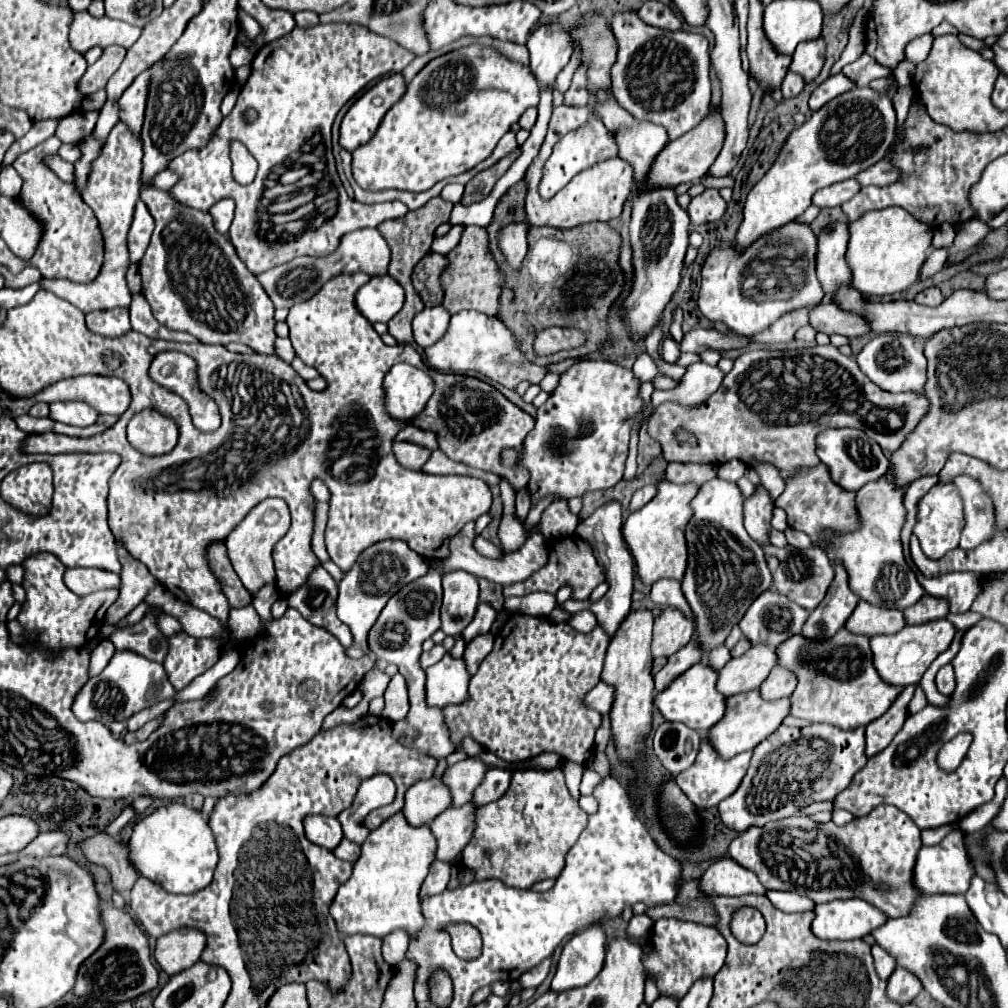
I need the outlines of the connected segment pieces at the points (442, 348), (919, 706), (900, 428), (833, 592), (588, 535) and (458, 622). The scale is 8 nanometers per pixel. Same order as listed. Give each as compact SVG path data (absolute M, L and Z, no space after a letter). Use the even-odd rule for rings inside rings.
M460 311L452 315L446 335L426 349L426 361L436 371L478 373L508 389L516 389L520 381L538 385L548 373L548 367L534 365L526 359L526 355L520 351L520 339L516 339L498 317L490 317L480 311Z
M918 685L918 687L916 687L916 691L914 691L914 697L912 697L910 705L908 705L908 711L910 711L910 713L918 713L918 711L922 711L926 705L928 705L926 695L924 695L924 691L922 691L922 689L920 689L920 685Z
M814 345L804 349L788 351L746 351L740 355L732 371L724 377L708 401L688 407L680 403L662 403L654 409L648 419L648 435L660 443L666 463L712 463L724 465L732 459L742 461L748 469L754 469L758 463L770 463L778 469L784 481L798 475L804 467L818 465L816 455L816 435L828 427L858 427L870 439L874 439L884 453L892 453L900 447L910 431L918 425L926 413L928 401L914 393L886 393L878 389L860 369L856 359L842 355L834 345ZM684 429L696 437L696 445L680 443L676 431Z
M842 563L834 565L836 577L826 593L826 599L810 613L802 627L802 637L806 639L830 639L838 629L844 627L848 617L858 605L858 597L848 587L848 573Z
M612 501L612 503L606 503L604 507L596 509L596 513L592 513L588 519L584 519L578 529L576 529L576 535L590 541L592 547L594 547L594 553L596 553L596 559L598 563L604 567L604 573L606 573L606 581L610 585L608 593L598 599L598 601L566 601L562 605L562 609L570 611L570 613L576 613L576 611L592 611L598 619L598 625L608 633L608 637L612 637L616 633L616 629L620 627L620 623L626 619L626 615L630 613L630 603L632 603L632 579L634 579L634 559L632 555L628 553L628 549L624 547L624 539L622 539L622 507L620 503Z
M450 571L442 577L441 630L460 635L478 607L478 579L466 571Z

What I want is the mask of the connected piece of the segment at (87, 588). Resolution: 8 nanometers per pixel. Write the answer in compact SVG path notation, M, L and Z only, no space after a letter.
M66 569L64 583L76 595L88 595L100 589L118 589L120 577L116 573L106 573L100 569Z

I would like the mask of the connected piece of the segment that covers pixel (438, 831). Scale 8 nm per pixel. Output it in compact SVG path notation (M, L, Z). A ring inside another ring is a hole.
M468 803L462 807L446 809L430 823L430 829L438 839L436 859L446 863L454 861L458 853L462 853L462 849L468 845L476 829L476 805Z

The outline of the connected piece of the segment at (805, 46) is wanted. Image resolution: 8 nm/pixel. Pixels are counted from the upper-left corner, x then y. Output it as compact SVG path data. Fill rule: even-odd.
M822 37L812 41L802 41L798 49L792 55L790 71L802 75L806 81L814 81L824 65L824 53L826 53L826 41Z

